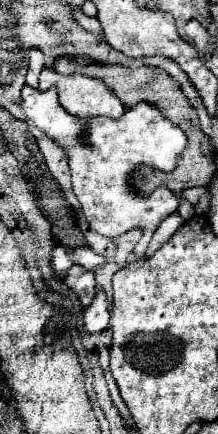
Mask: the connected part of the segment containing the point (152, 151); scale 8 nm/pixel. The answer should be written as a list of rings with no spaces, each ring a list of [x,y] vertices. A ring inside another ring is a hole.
[[[24,85],[20,105],[28,121],[32,121],[66,151],[72,173],[72,187],[90,227],[112,239],[140,227],[143,235],[134,252],[138,258],[143,257],[162,219],[178,209],[178,197],[166,187],[158,187],[148,195],[138,193],[130,185],[132,173],[138,165],[174,169],[188,145],[186,133],[170,119],[164,119],[164,113],[158,107],[152,107],[152,103],[138,103],[136,107],[128,107],[120,119],[76,119],[76,115],[68,115],[68,111],[58,105],[56,89],[40,91]],[[84,137],[88,137],[88,143],[84,143]],[[90,187],[100,187],[92,191],[104,191],[104,195],[90,195]]]

